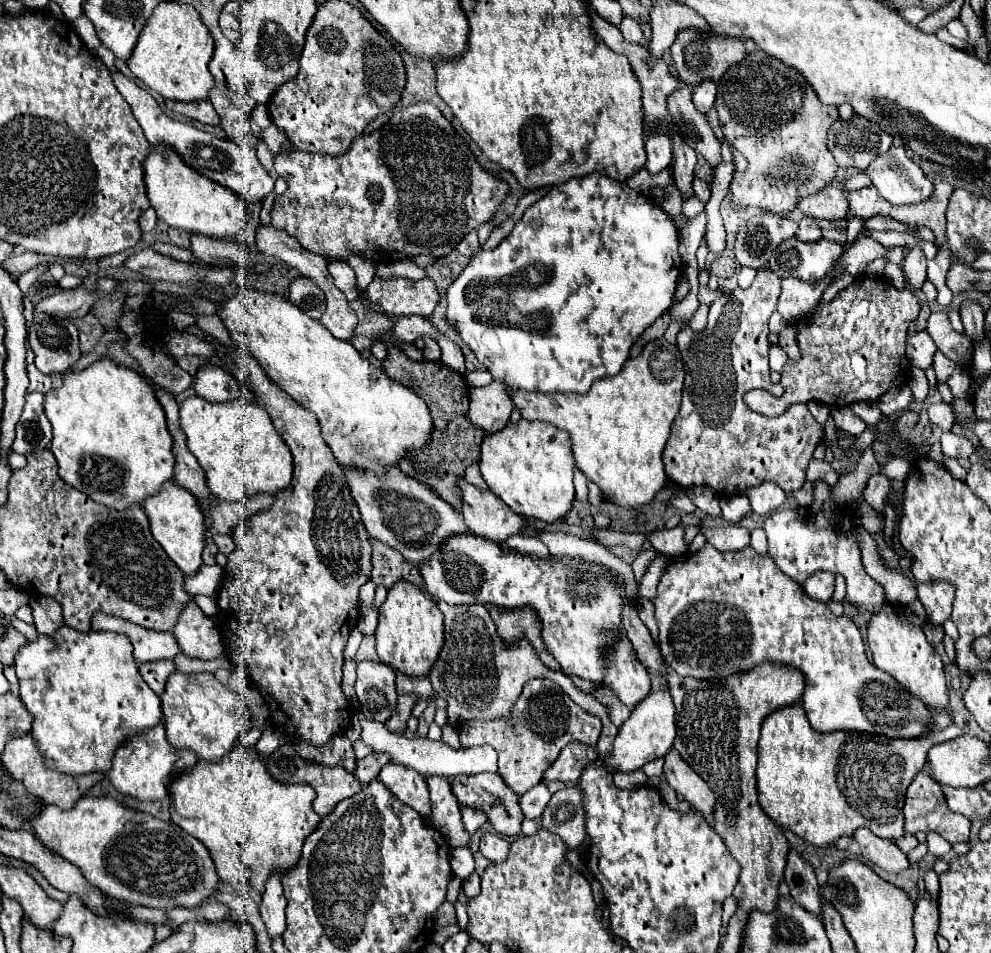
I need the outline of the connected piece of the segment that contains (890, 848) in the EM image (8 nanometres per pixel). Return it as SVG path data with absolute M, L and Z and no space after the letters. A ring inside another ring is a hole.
M859 828L853 838L857 840L861 854L885 872L905 872L909 868L907 856L891 840L875 836L869 828Z

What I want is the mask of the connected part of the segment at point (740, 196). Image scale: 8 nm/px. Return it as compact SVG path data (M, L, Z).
M755 50L747 54L739 64L733 64L717 82L717 100L715 110L719 114L721 130L727 140L739 148L747 158L745 172L737 172L729 184L729 194L735 210L745 208L763 208L773 214L789 212L797 206L799 198L817 194L825 186L831 186L837 174L837 164L833 154L827 148L827 132L835 120L839 120L837 106L821 104L811 84L791 66L785 66L781 60Z

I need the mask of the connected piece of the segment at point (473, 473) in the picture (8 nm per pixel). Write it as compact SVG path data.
M475 462L475 466L471 466L469 470L465 470L465 480L467 480L469 484L473 484L475 488L479 488L479 490L489 490L489 486L485 484L485 480L481 478L479 464L477 464L477 462Z

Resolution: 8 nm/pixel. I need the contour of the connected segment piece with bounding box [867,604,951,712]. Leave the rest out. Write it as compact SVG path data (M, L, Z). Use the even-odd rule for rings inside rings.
M885 604L877 614L871 616L867 622L867 644L873 654L873 664L889 672L897 682L901 682L913 696L921 698L933 712L949 710L949 698L947 698L947 682L943 674L943 662L941 656L935 652L935 648L927 642L923 630L915 626L901 608L895 608L891 604Z

